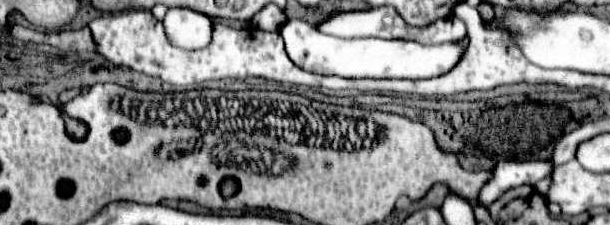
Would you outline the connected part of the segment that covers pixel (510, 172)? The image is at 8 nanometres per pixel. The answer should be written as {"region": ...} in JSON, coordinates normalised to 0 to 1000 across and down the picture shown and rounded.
{"region":[[[818,716],[818,733],[808,751],[808,787],[802,796],[802,813],[789,831],[785,902],[789,920],[802,920],[815,884],[821,884],[821,858],[831,858],[834,840],[854,822],[877,822],[900,769],[900,716]]]}

